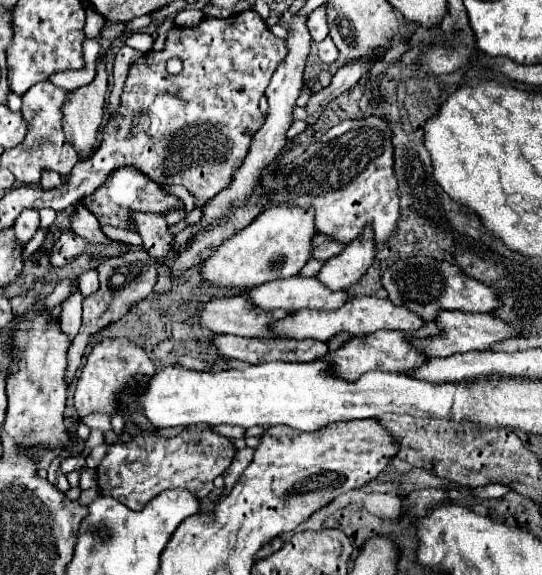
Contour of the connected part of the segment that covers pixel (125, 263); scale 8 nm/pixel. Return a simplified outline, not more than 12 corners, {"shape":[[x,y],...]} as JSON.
{"shape":[[146,250],[98,264],[100,288],[84,300],[68,348],[70,386],[94,334],[142,302],[158,280]]}

